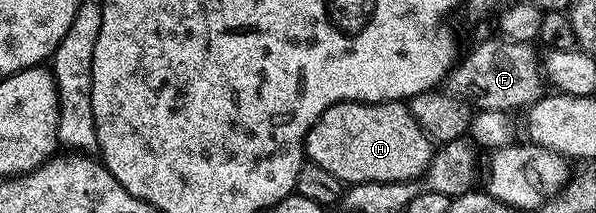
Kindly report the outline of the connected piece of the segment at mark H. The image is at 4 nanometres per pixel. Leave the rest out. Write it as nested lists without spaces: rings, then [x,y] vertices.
[[[339,101],[312,124],[304,136],[302,149],[307,160],[318,163],[318,167],[330,171],[330,175],[349,186],[415,181],[423,178],[428,164],[434,160],[434,142],[422,131],[422,127],[418,127],[404,101],[380,101],[376,105],[367,105],[361,101]]]

